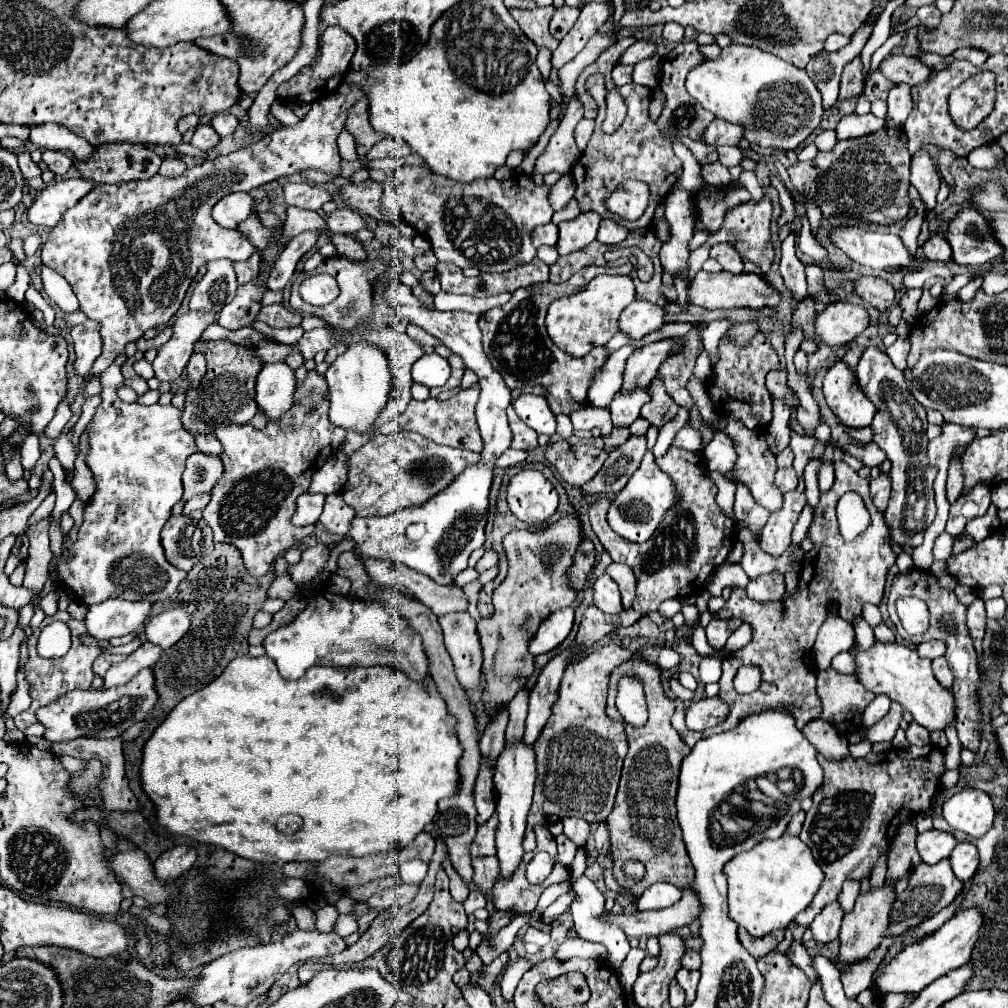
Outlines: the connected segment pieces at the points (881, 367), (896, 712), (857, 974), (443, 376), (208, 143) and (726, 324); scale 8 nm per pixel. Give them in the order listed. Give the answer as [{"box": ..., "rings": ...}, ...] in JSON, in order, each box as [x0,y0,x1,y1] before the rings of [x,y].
[{"box":[855,348,937,548],"rings":[[[867,348],[855,368],[859,386],[863,394],[875,404],[875,418],[871,424],[873,442],[887,454],[891,460],[889,476],[893,480],[893,492],[887,510],[883,512],[891,536],[897,544],[909,544],[911,548],[923,542],[925,528],[935,518],[935,500],[933,500],[933,482],[937,468],[929,466],[927,460],[927,412],[919,408],[919,402],[907,392],[903,384],[903,372],[899,372],[885,352],[877,348]]]},{"box":[863,704,903,744],"rings":[[[891,704],[891,710],[887,712],[887,716],[883,720],[879,720],[875,726],[865,730],[863,740],[867,740],[869,744],[891,742],[895,732],[897,732],[897,726],[901,722],[901,714],[903,714],[903,708],[899,704]]]},{"box":[833,936,893,998],"rings":[[[889,936],[887,940],[883,940],[879,944],[879,948],[875,948],[875,952],[871,952],[871,956],[865,958],[865,962],[855,962],[851,966],[841,966],[839,960],[833,960],[835,968],[839,970],[841,974],[841,982],[843,982],[843,990],[845,990],[845,996],[847,998],[857,998],[859,992],[867,990],[871,986],[871,980],[873,980],[873,972],[877,970],[877,966],[883,962],[883,958],[887,956],[889,948],[893,946],[893,938]]]},{"box":[411,354,451,388],"rings":[[[423,354],[411,368],[411,378],[417,384],[423,384],[427,388],[443,386],[451,374],[451,368],[445,358],[439,354]]]},{"box":[191,124,219,150],"rings":[[[201,124],[197,126],[193,138],[191,138],[191,146],[197,146],[201,150],[213,150],[219,144],[219,134],[209,126],[209,124]]]},{"box":[703,318,735,367],"rings":[[[721,318],[721,320],[715,320],[715,322],[707,322],[705,326],[703,326],[703,344],[705,344],[705,350],[709,350],[709,358],[711,367],[713,367],[718,360],[717,352],[717,344],[719,344],[719,340],[721,340],[721,336],[733,326],[735,322],[733,320],[729,320],[729,318]]]}]

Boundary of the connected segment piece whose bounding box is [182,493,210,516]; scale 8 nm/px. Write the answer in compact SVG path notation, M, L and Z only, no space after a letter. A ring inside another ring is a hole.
M204 493L199 496L194 496L190 501L188 501L184 508L182 514L187 516L191 511L193 510L203 510L205 506L210 501L210 494L209 493Z

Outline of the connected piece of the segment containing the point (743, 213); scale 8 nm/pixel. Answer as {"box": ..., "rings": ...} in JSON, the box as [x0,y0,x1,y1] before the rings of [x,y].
{"box":[689,198,773,276],"rings":[[[763,198],[761,202],[747,202],[747,204],[741,204],[739,208],[733,208],[731,212],[727,212],[727,224],[723,224],[723,228],[709,236],[707,244],[705,246],[699,246],[695,252],[689,254],[689,276],[695,276],[695,272],[701,270],[703,262],[707,260],[707,254],[709,254],[709,248],[713,244],[719,244],[719,242],[727,242],[727,240],[733,240],[735,242],[735,248],[737,252],[741,254],[743,260],[751,260],[755,262],[763,272],[767,272],[771,268],[771,262],[773,262],[773,248],[771,248],[771,242],[769,242],[769,222],[771,222],[771,202],[769,198]]]}

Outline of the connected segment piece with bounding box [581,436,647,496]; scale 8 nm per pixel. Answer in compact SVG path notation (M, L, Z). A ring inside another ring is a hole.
M631 436L625 444L619 448L611 450L603 468L587 482L581 486L581 492L587 494L617 494L631 474L639 468L641 458L647 450L645 446L645 436Z

